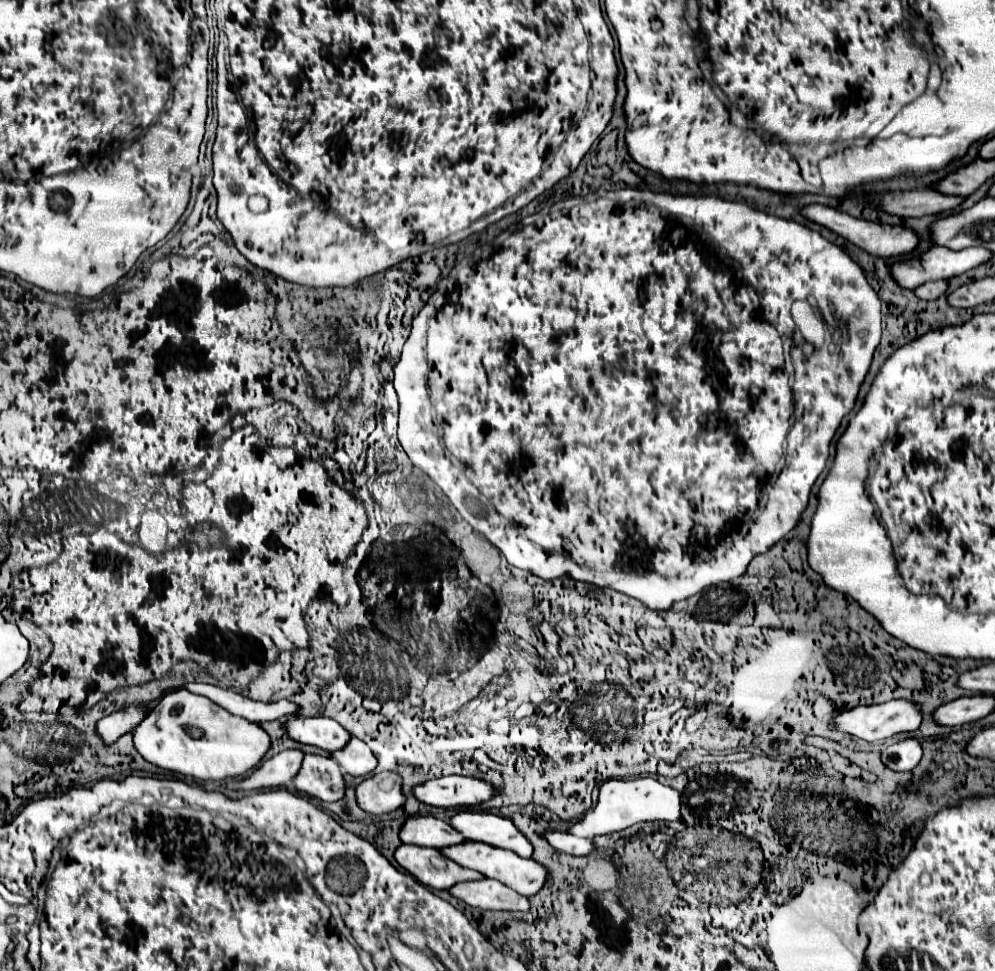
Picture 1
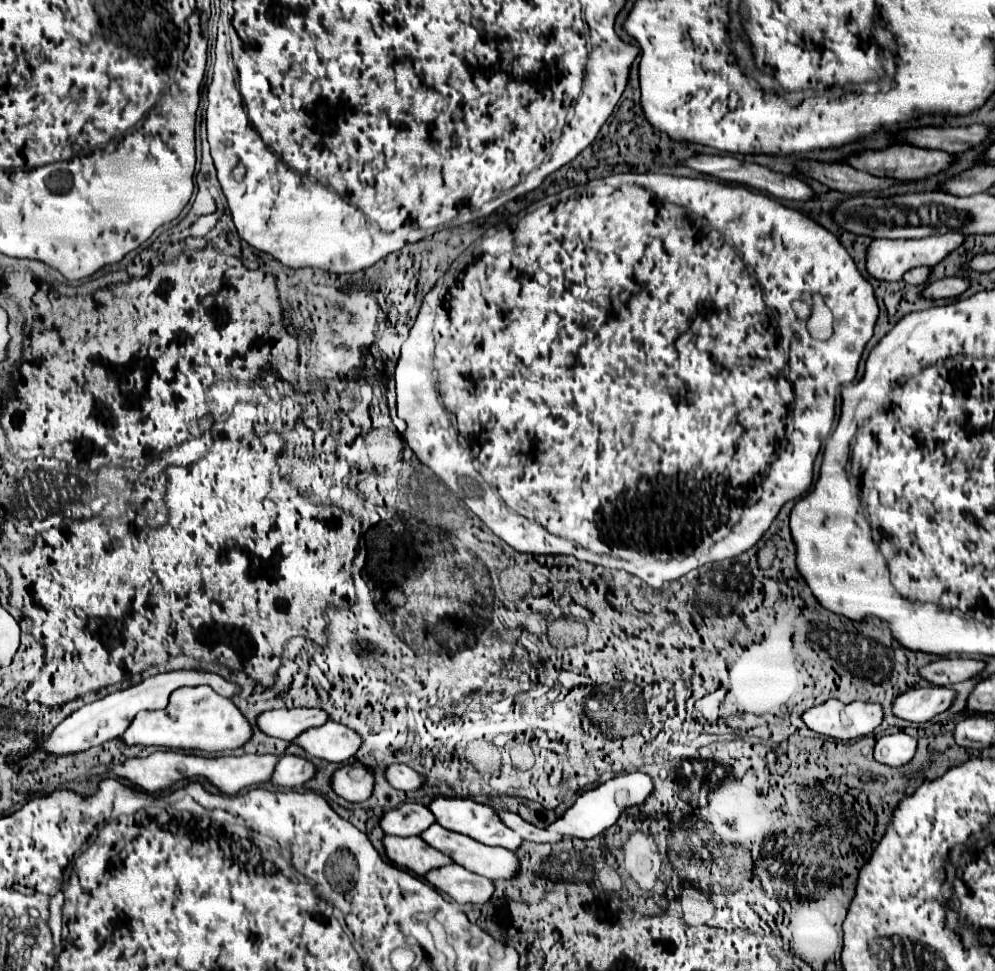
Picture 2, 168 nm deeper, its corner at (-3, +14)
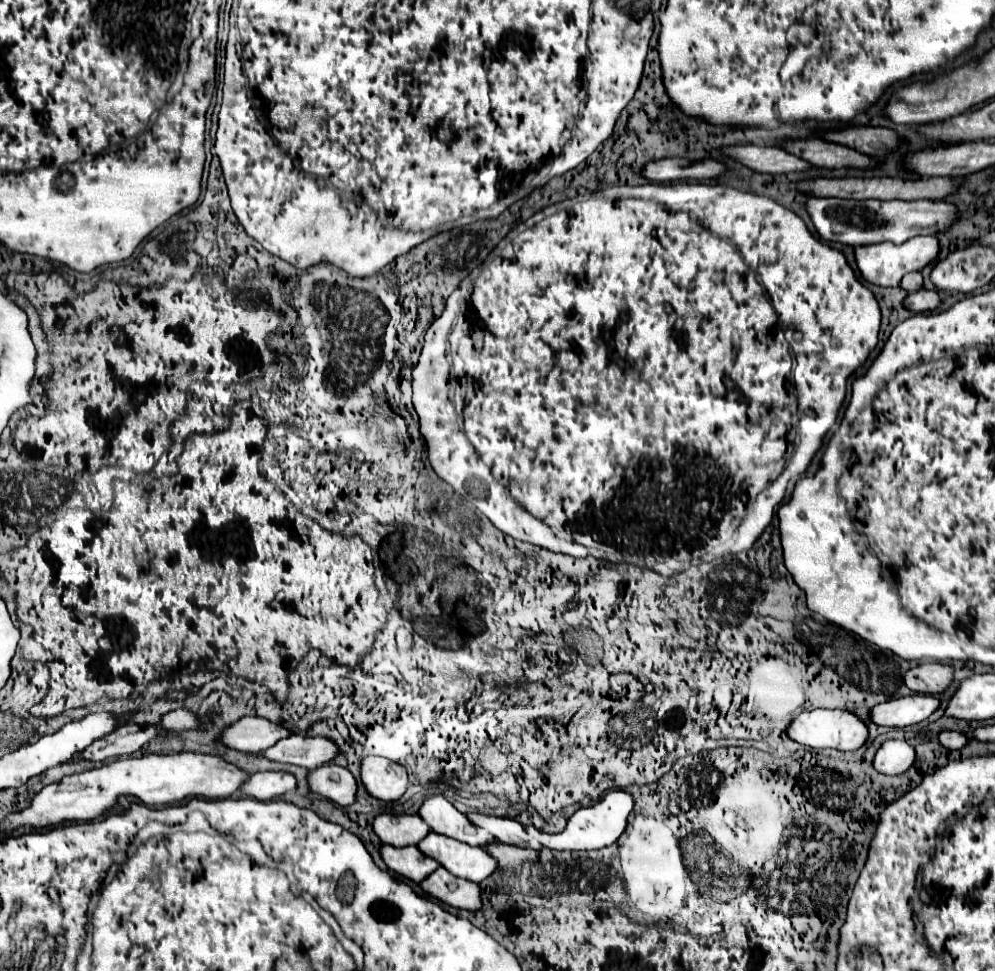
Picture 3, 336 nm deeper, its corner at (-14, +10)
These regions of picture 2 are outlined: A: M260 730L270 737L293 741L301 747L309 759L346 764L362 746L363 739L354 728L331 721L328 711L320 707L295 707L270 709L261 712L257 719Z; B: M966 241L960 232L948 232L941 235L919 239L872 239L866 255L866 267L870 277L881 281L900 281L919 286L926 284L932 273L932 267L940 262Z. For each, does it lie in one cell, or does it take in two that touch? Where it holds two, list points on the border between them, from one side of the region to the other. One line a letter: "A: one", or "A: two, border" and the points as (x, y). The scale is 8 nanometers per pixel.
A: two, border (330, 721), (302, 731), (293, 741)
B: two, border (931, 267), (927, 265), (912, 267), (902, 277), (903, 279)

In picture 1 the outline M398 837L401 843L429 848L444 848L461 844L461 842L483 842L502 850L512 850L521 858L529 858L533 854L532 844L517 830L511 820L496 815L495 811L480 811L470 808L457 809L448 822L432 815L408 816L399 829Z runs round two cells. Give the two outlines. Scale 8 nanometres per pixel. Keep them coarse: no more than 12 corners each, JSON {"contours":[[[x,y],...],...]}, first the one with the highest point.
{"contours":[[[457,809],[448,824],[468,842],[512,850],[532,844],[495,811]],[[406,817],[403,844],[438,849],[466,841],[447,821]]]}

